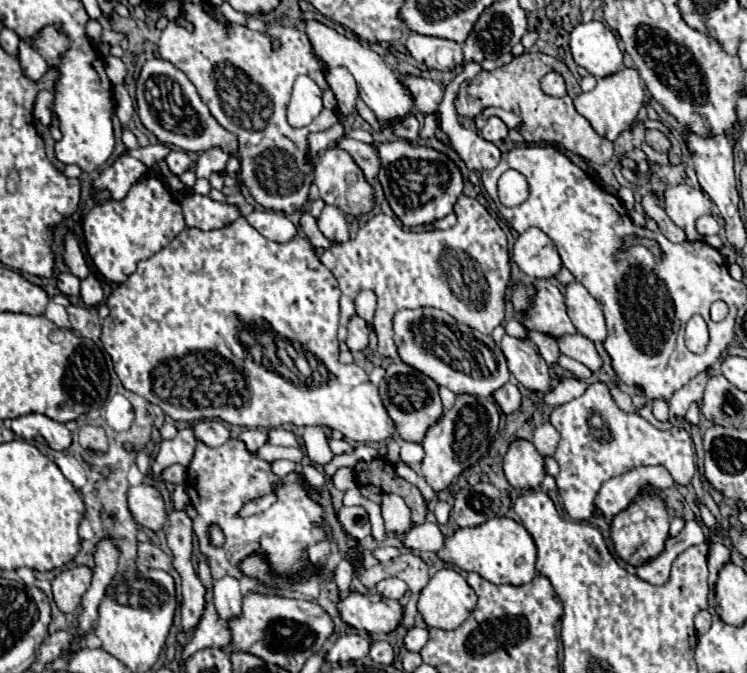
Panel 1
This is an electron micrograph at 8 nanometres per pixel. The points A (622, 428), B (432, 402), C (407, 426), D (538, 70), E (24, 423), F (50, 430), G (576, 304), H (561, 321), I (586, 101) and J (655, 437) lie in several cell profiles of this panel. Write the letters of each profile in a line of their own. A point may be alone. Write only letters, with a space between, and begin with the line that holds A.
A J
B C
D
E F
G
H
I

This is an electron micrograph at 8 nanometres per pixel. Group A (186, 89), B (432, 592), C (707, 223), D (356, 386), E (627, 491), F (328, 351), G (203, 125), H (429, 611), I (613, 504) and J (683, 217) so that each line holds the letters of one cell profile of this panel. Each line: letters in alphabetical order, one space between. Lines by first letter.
A G
B H
C
D F
E I
J

